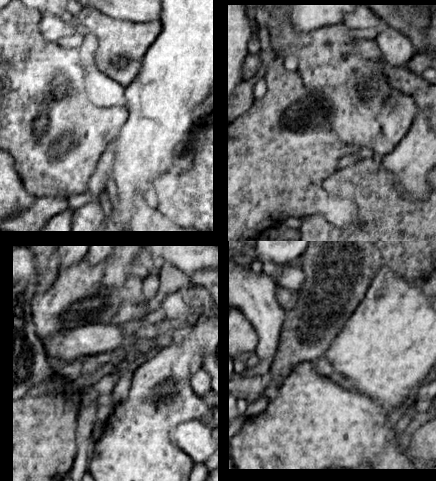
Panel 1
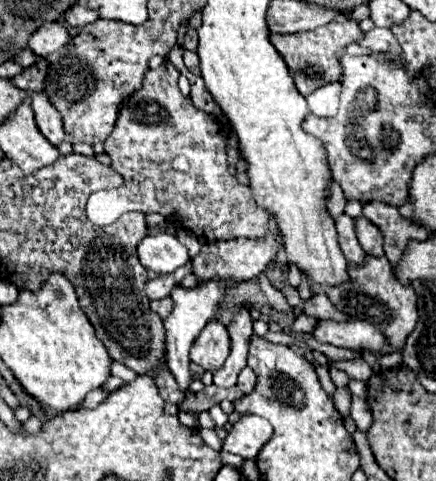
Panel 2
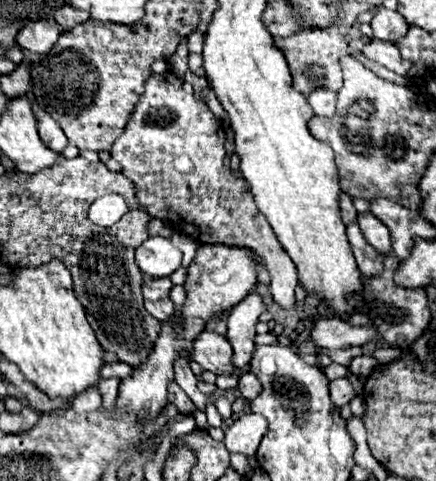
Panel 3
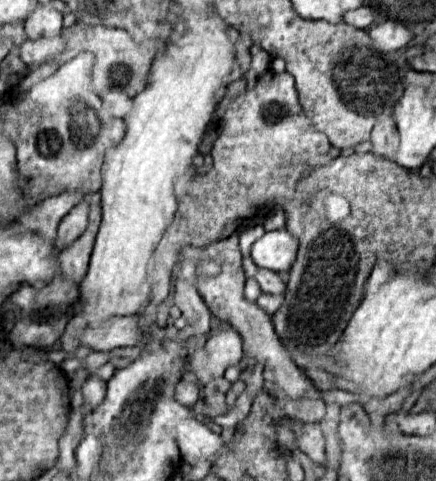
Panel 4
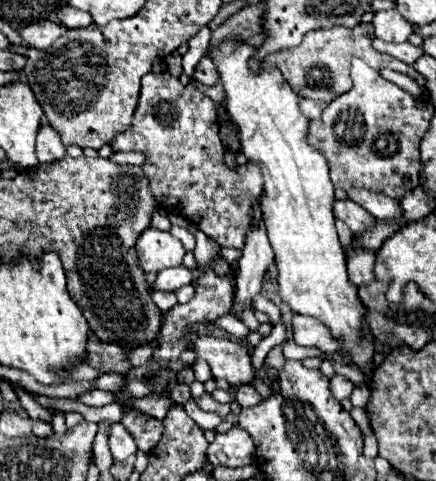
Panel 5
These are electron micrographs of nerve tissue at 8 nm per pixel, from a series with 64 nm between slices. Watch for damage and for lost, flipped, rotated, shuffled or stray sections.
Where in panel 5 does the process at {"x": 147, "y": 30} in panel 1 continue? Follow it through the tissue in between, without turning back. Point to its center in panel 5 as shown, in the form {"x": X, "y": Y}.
{"x": 320, "y": 69}

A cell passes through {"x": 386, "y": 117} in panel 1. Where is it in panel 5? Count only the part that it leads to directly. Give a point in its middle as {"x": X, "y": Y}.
{"x": 49, "y": 150}

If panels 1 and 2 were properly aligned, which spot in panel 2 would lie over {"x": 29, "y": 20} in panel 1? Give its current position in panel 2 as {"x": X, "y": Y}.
{"x": 400, "y": 30}

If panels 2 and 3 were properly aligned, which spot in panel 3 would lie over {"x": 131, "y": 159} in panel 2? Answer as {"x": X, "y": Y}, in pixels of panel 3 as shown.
{"x": 137, "y": 165}

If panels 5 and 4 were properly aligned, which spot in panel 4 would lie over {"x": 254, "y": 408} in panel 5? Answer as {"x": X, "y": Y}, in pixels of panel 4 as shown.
{"x": 181, "y": 408}

